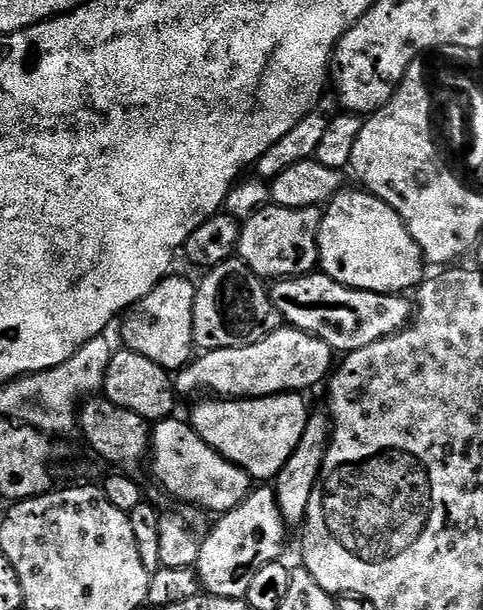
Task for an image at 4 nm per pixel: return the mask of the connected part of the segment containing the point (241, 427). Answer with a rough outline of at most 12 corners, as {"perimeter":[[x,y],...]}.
{"perimeter":[[301,395],[202,398],[188,422],[255,481],[292,458]]}

